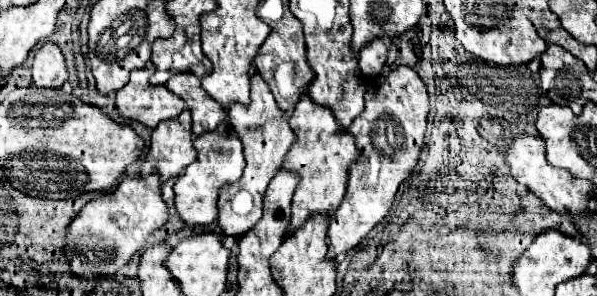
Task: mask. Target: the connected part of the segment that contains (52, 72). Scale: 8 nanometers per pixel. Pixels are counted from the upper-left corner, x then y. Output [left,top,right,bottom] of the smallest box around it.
[32,41,68,87]

